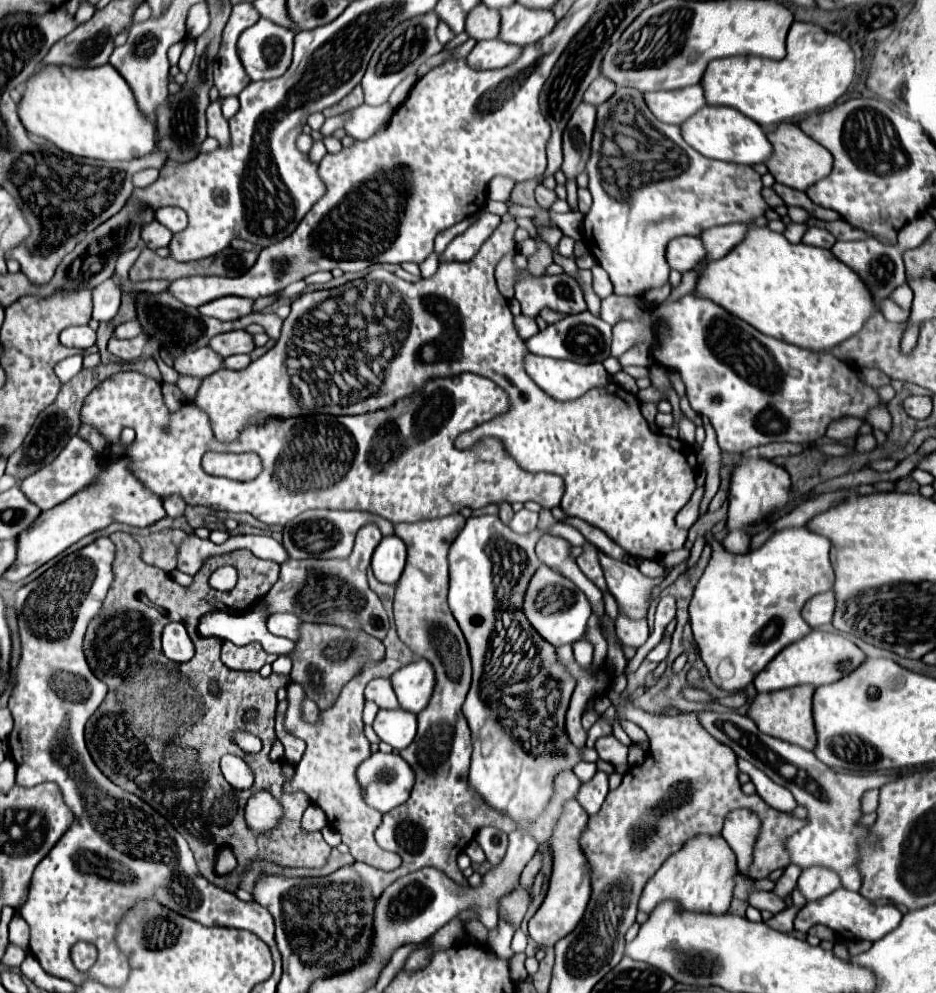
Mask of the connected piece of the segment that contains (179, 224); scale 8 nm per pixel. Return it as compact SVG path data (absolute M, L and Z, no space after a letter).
M162 207L154 213L156 221L162 223L166 229L170 229L174 235L184 231L188 225L188 217L180 207Z

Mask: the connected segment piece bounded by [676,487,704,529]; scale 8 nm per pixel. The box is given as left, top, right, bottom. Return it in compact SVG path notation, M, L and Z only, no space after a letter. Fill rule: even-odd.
M696 487L696 491L690 497L688 505L682 507L682 511L678 513L676 521L678 521L678 525L682 525L682 529L690 529L696 523L696 519L700 515L700 501L702 501L702 497L704 497L704 487Z

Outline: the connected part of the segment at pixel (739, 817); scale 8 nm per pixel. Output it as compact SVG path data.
M734 809L730 815L726 815L722 837L734 849L738 857L738 875L742 875L744 879L750 879L748 867L752 863L752 851L758 835L760 835L760 819L754 811Z

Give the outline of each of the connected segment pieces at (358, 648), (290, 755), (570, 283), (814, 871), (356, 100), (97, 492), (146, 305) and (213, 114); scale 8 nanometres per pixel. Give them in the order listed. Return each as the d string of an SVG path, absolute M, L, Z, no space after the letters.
M302 623L300 639L296 641L294 651L290 653L292 659L292 679L300 685L310 685L308 697L320 707L328 709L342 685L350 681L350 677L358 675L362 665L370 661L384 659L384 645L378 639L372 639L364 631L348 631L336 629L336 625L318 625L318 623Z
M280 707L276 709L276 737L278 741L284 745L284 759L290 763L290 765L296 765L304 753L304 741L302 739L296 739L294 735L286 733L284 729L280 729Z
M524 271L522 279L516 283L516 299L522 305L522 313L528 317L536 317L544 307L566 315L586 311L578 283L566 273L532 277Z
M818 865L804 869L798 879L798 887L808 901L816 901L820 897L826 897L828 893L832 893L840 885L842 885L840 875L836 871L830 871L828 867L818 867Z
M356 85L340 103L336 103L336 105L332 105L332 107L328 107L328 109L324 109L322 113L324 113L324 117L334 117L334 115L340 115L340 113L344 113L344 111L348 111L348 109L354 109L354 107L358 107L358 105L362 105L364 103L364 95L362 95L362 87L360 85Z
M114 459L106 465L106 469L102 469L102 473L98 475L98 479L92 485L74 493L72 497L68 497L60 505L56 505L54 509L42 511L38 515L38 519L30 525L30 529L26 529L18 535L16 561L2 575L2 579L8 583L18 583L18 581L26 579L32 571L36 571L38 567L42 567L44 563L48 563L50 559L60 555L64 549L74 545L84 535L106 529L114 521L134 525L134 527L146 527L164 517L166 517L166 511L162 507L162 501L152 497L152 493L148 489L144 489L144 485L140 481L132 477L132 473L126 467L126 459Z
M136 293L136 309L138 309L138 321L144 329L144 333L150 335L152 339L156 339L162 349L170 351L172 357L178 357L180 353L186 353L186 351L196 351L200 347L206 347L212 337L226 333L226 331L234 331L234 329L246 329L250 323L258 321L256 313L250 313L236 321L218 321L218 319L204 317L204 315L200 317L196 307L182 305L178 299L170 297L170 293L156 293L156 295Z
M220 97L216 101L210 101L210 105L208 105L208 111L206 111L206 115L208 115L208 135L218 139L220 147L228 147L230 145L228 121L222 117L220 105L222 105Z

